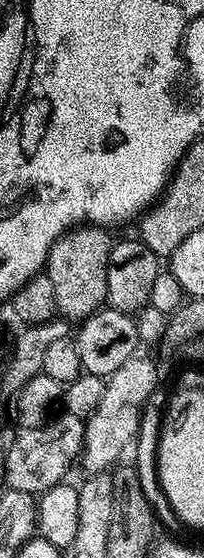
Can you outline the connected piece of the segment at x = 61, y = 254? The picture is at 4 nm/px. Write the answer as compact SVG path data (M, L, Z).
M76 226L53 242L47 255L45 273L52 279L56 306L62 319L82 322L107 299L107 267L113 243L112 233L102 226Z

